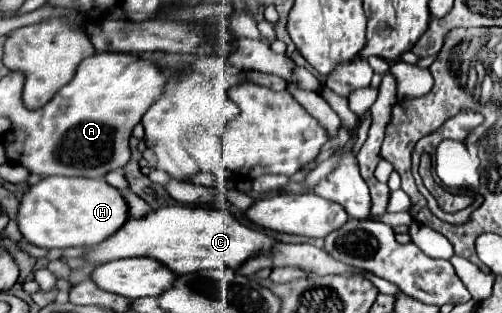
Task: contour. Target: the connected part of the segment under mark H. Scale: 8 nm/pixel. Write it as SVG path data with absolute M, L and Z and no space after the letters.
M47 176L23 194L17 212L23 240L45 250L99 244L115 234L125 220L127 202L117 188L99 178Z

